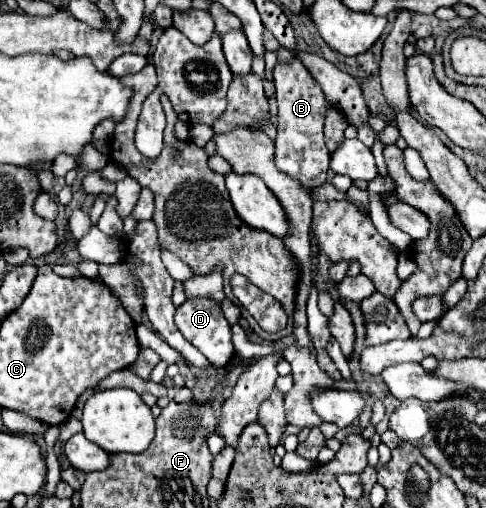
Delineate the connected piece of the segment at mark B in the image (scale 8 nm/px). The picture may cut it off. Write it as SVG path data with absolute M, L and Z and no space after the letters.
M294 57L292 61L278 63L274 67L274 85L276 85L276 101L278 101L278 135L276 135L276 167L294 177L308 191L326 183L330 153L324 145L324 117L322 105L326 105L326 97L320 85L310 77L306 67Z

